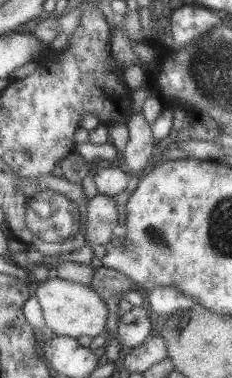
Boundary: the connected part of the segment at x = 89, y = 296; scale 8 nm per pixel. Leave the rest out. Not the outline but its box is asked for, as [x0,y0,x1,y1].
[35,278,106,339]

